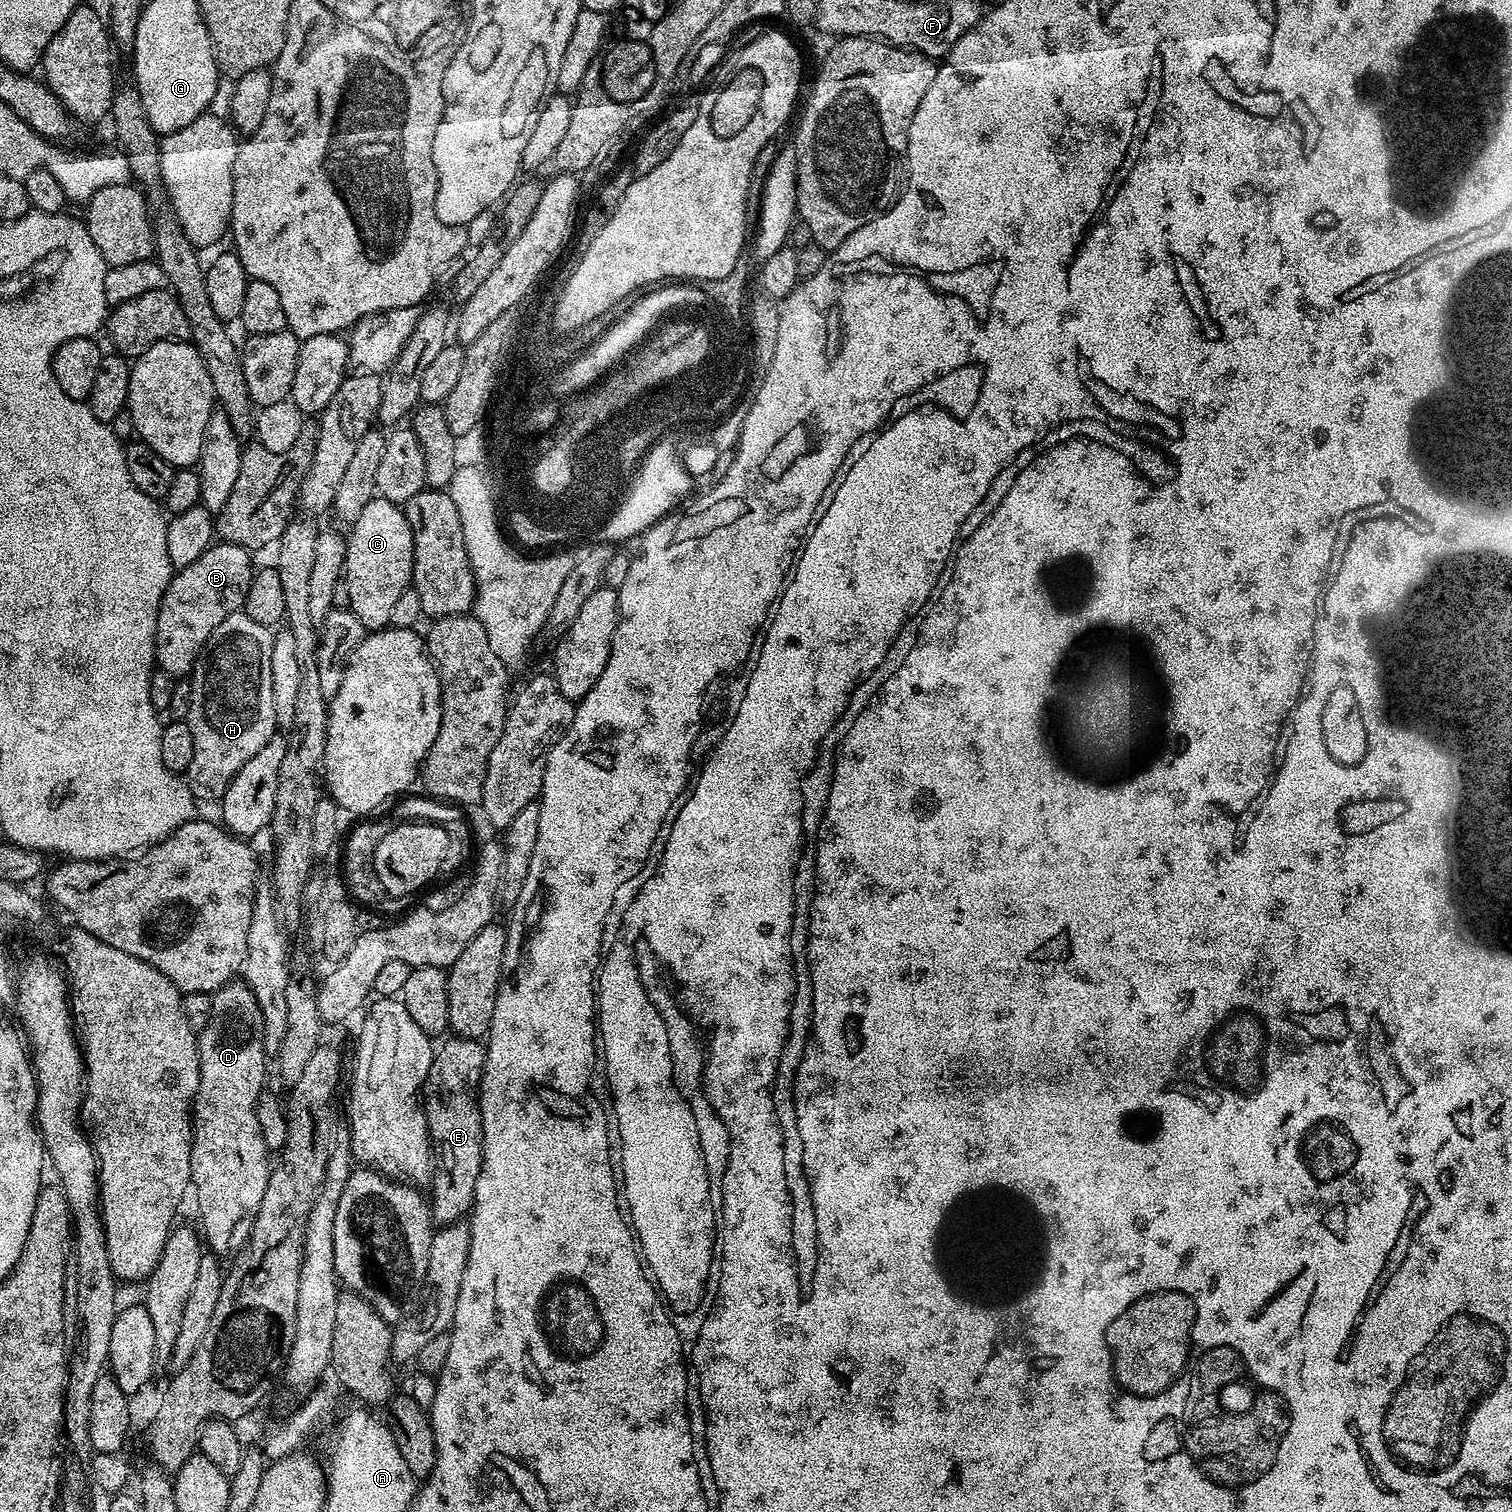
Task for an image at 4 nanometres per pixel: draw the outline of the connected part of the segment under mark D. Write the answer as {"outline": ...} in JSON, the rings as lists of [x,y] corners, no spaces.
{"outline":[[[229,982],[223,984],[217,992],[211,993],[212,1011],[208,1014],[208,1024],[198,1034],[196,1045],[198,1046],[198,1054],[200,1055],[200,1081],[198,1082],[198,1090],[196,1098],[192,1102],[192,1182],[191,1187],[196,1188],[196,1200],[200,1203],[200,1224],[203,1239],[206,1241],[213,1253],[217,1257],[225,1258],[231,1252],[236,1252],[243,1246],[254,1232],[254,1218],[258,1214],[258,1206],[262,1206],[262,1194],[266,1194],[266,1182],[270,1171],[270,1163],[268,1164],[268,1155],[270,1149],[264,1143],[262,1138],[262,1130],[258,1124],[258,1114],[256,1113],[256,1104],[262,1092],[265,1091],[264,1085],[264,1055],[266,1049],[264,1046],[264,1019],[260,1014],[260,1007],[254,998],[254,994],[248,985],[243,982]]]}

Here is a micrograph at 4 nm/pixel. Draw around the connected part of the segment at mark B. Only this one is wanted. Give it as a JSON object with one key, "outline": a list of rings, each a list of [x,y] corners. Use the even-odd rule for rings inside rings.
{"outline":[[[213,543],[198,558],[198,562],[190,562],[190,566],[179,569],[166,586],[166,594],[162,594],[162,602],[158,610],[158,626],[156,627],[156,668],[170,674],[174,678],[184,678],[196,667],[196,662],[203,652],[210,634],[230,618],[230,614],[241,611],[246,598],[246,590],[250,590],[250,582],[254,571],[253,553],[237,544]]]}

